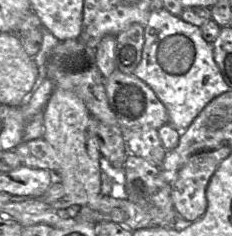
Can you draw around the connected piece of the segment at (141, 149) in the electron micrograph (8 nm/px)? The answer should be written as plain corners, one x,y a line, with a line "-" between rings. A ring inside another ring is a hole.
136,128
126,131
129,153
142,157
157,167
163,163
167,150
164,148
157,129

